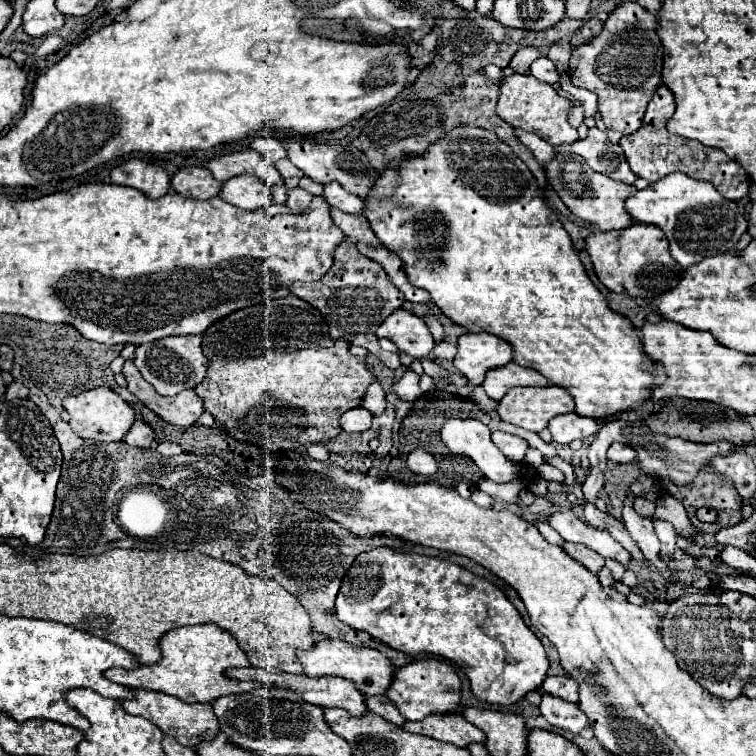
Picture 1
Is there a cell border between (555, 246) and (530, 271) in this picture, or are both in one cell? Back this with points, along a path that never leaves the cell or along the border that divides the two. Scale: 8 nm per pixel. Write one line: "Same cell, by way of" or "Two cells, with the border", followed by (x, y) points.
Same cell, by way of (540, 258)

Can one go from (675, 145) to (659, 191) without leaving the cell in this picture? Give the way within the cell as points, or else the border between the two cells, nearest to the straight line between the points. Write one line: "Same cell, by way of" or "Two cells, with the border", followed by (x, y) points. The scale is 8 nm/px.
Two cells, with the border (651, 183), (662, 180), (668, 174), (683, 172), (696, 180), (711, 182), (724, 198), (736, 201)

